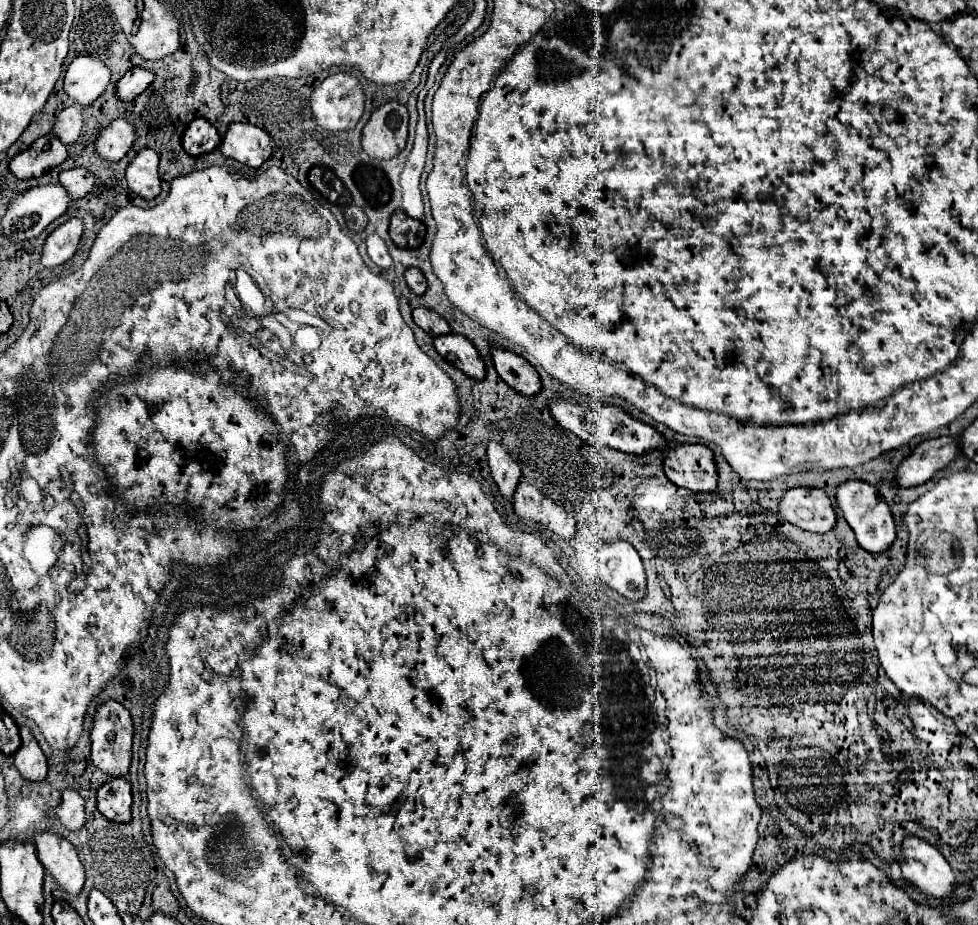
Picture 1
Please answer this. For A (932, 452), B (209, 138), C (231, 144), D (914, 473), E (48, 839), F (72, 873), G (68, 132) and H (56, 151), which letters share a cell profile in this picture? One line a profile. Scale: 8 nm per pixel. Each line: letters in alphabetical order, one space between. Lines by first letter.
A D
B
C
E F
G
H

